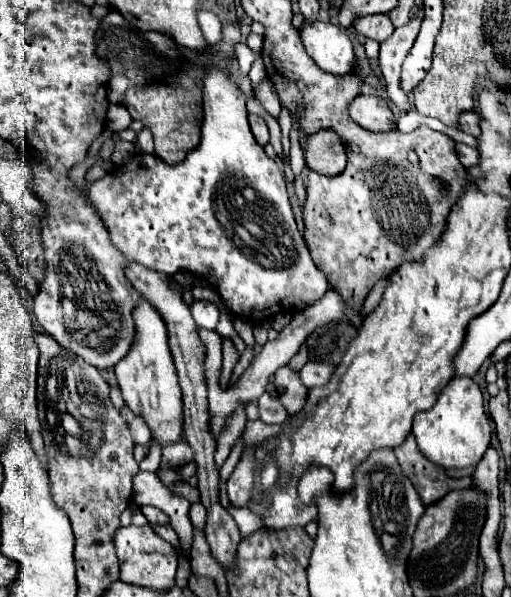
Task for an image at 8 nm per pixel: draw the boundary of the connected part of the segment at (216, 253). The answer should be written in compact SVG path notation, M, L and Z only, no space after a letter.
M208 66L202 76L202 144L186 154L182 164L166 164L154 154L134 154L130 162L88 186L88 198L110 230L112 244L130 260L168 276L176 270L202 276L214 286L226 308L248 320L266 320L280 310L294 310L302 302L316 302L330 288L326 276L310 260L310 252L296 228L284 170L254 140L242 92L230 76Z

